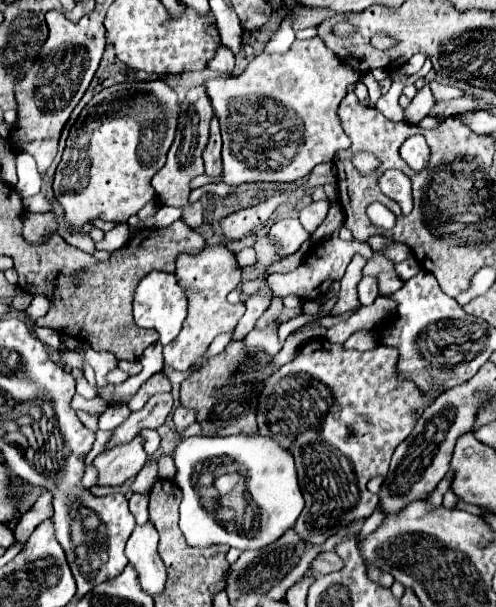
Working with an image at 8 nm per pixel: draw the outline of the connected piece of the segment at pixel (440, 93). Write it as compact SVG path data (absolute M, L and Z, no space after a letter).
M430 82L430 88L432 88L436 100L452 100L452 98L464 96L462 88L458 88L458 86L446 86L442 82Z

